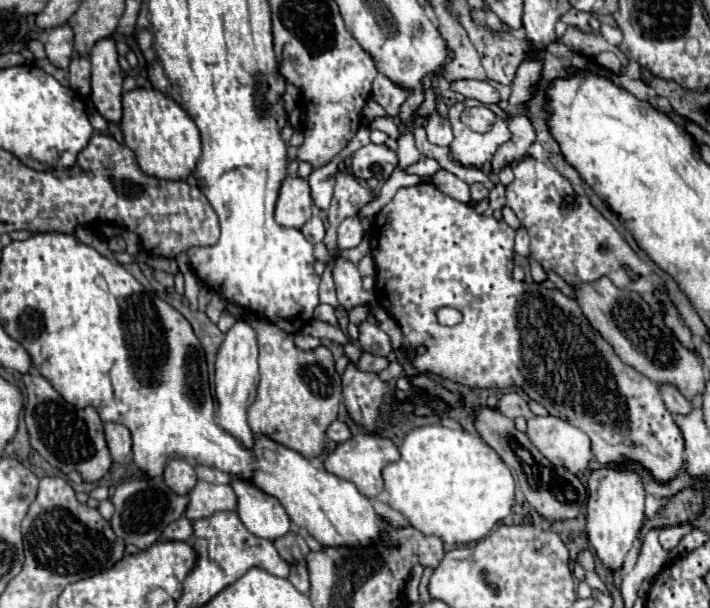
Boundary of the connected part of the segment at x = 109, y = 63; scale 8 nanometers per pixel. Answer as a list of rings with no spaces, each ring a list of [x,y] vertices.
[[[112,38],[100,40],[92,52],[92,92],[96,110],[112,124],[122,120],[122,70],[118,64],[116,44]]]

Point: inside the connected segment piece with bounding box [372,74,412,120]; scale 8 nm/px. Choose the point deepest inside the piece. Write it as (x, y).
(390, 96)

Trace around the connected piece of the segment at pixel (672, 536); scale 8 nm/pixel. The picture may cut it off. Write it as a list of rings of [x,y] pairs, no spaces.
[[[668,526],[668,528],[664,528],[662,532],[660,532],[660,544],[662,544],[662,548],[666,550],[666,552],[670,552],[676,544],[678,544],[678,540],[686,534],[686,532],[690,532],[692,530],[692,526]]]

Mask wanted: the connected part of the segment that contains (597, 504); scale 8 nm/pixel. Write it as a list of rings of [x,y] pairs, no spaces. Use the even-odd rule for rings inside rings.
[[[606,466],[592,470],[588,478],[588,504],[586,504],[586,532],[598,558],[610,570],[622,568],[622,562],[632,548],[644,520],[644,484],[638,472],[620,466]]]

